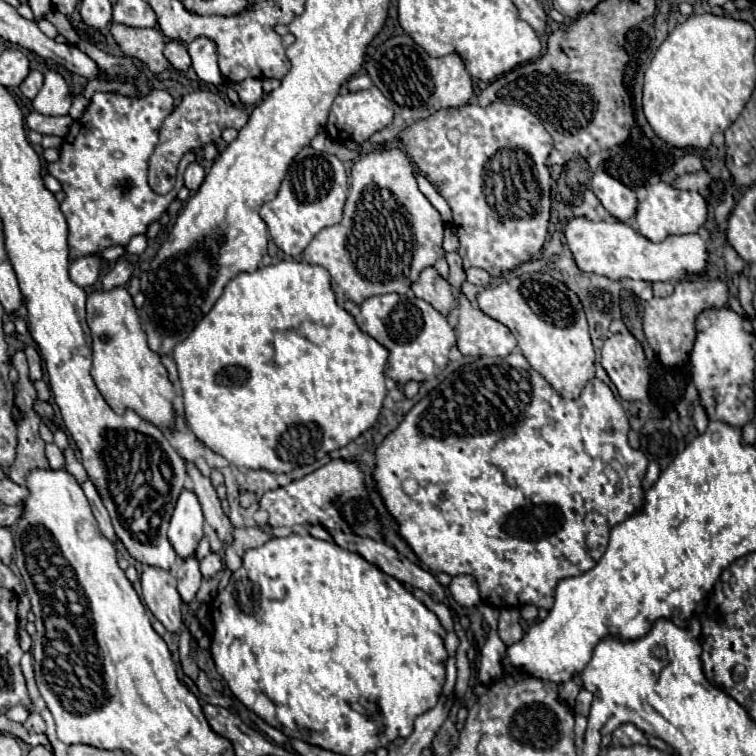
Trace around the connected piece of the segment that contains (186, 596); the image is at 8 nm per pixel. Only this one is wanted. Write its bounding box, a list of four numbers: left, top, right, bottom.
[177,557,203,605]

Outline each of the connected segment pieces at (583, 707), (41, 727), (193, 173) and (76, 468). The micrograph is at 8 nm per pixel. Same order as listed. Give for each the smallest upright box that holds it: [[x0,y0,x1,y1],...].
[[575,689,593,715],[23,713,45,733],[185,163,205,191],[65,449,87,485]]

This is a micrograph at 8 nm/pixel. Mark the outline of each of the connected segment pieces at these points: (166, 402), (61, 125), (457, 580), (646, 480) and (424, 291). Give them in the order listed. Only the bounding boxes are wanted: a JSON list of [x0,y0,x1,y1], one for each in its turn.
[[87,287,177,431],[27,111,73,137],[449,575,481,607],[643,461,659,491],[411,267,455,315]]

